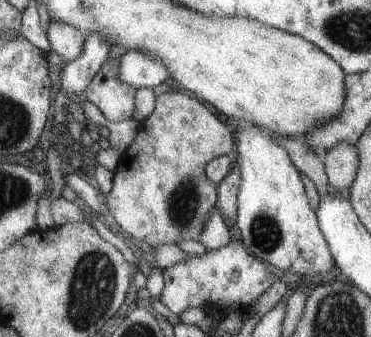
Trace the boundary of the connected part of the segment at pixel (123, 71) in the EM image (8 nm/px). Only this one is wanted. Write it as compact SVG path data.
M128 49L120 56L118 72L120 82L151 89L169 77L168 69L160 59L138 49Z

